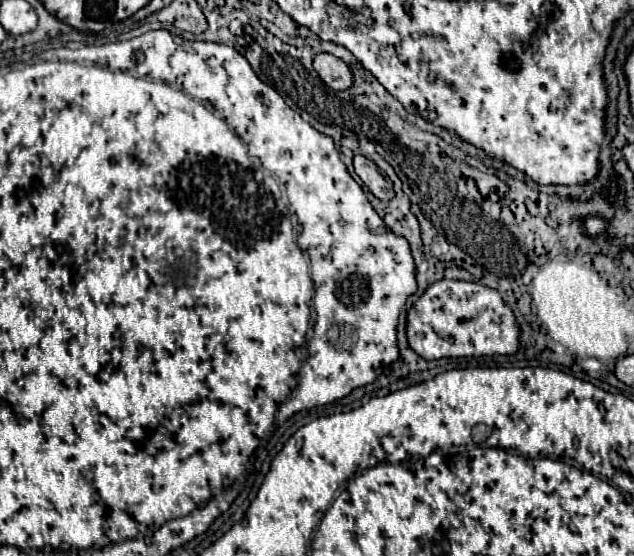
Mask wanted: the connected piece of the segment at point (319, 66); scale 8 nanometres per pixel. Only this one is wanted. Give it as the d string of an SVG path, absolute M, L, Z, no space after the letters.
M319 53L319 55L315 55L313 69L323 79L323 83L327 87L331 87L333 91L345 91L353 83L351 69L341 59L337 59L331 53Z

